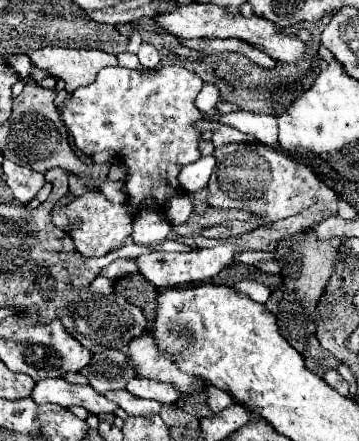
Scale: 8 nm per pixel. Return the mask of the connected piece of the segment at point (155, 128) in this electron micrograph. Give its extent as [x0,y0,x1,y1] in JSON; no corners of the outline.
[51,65,203,257]

